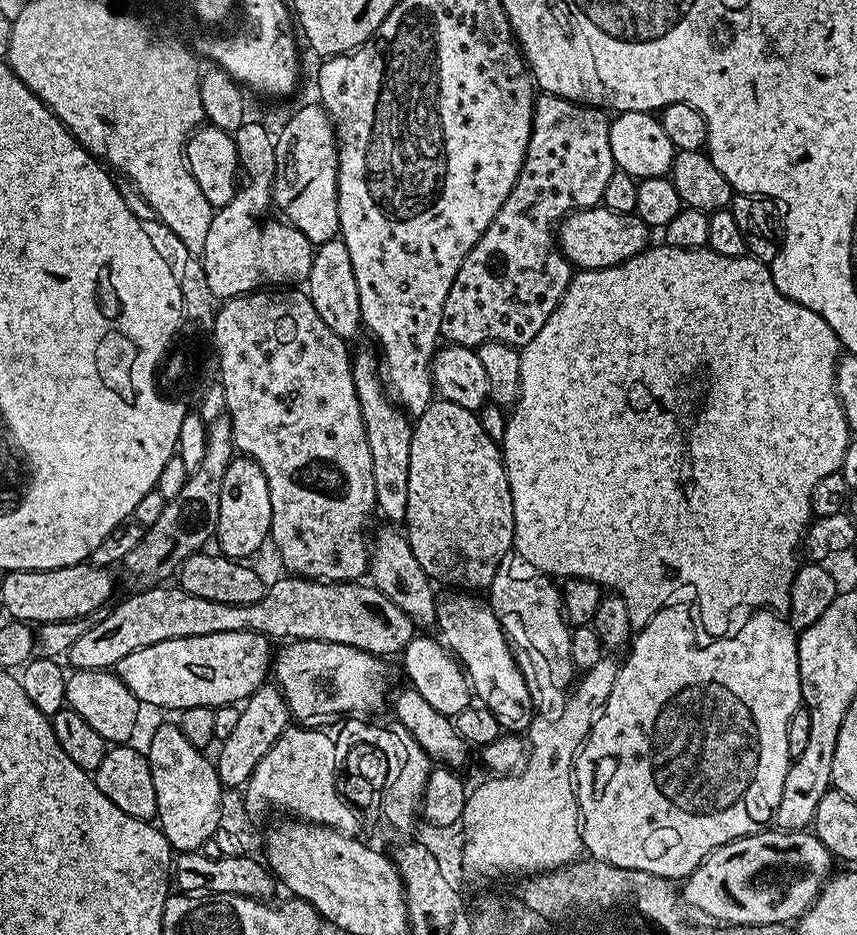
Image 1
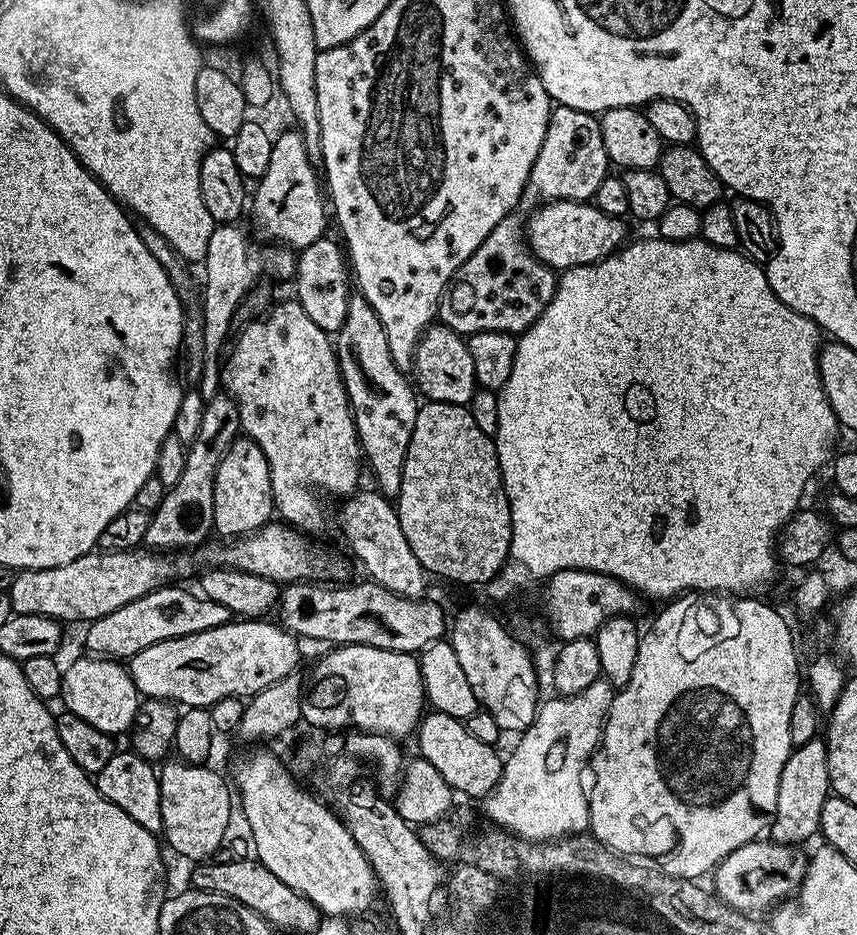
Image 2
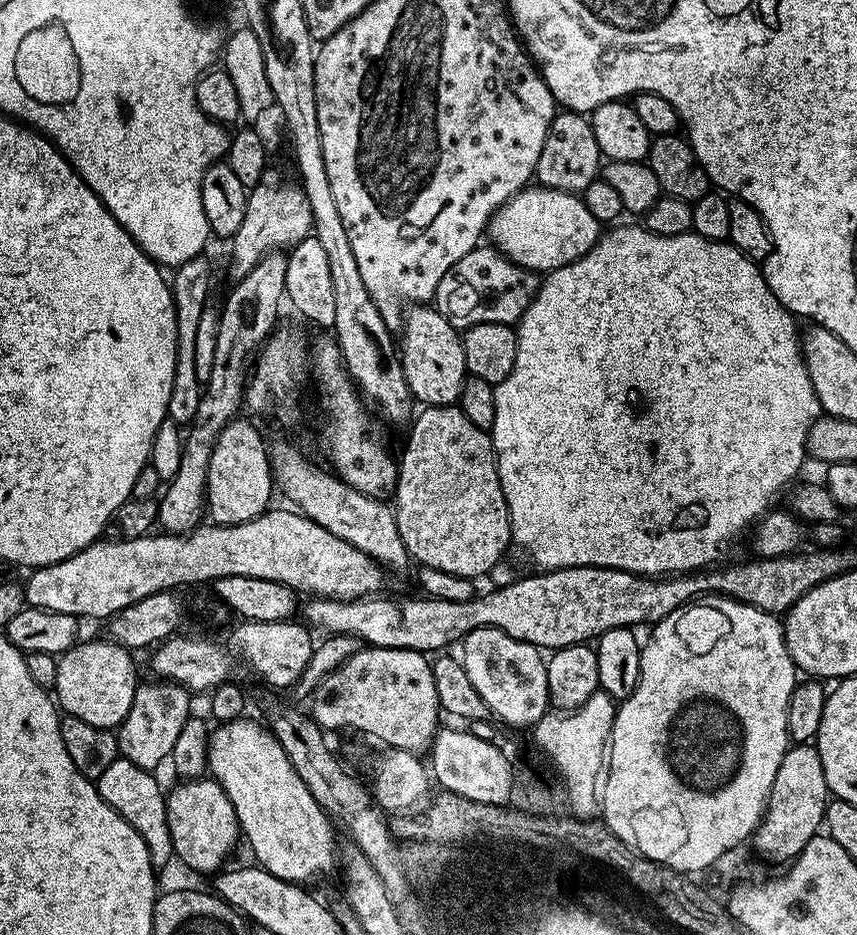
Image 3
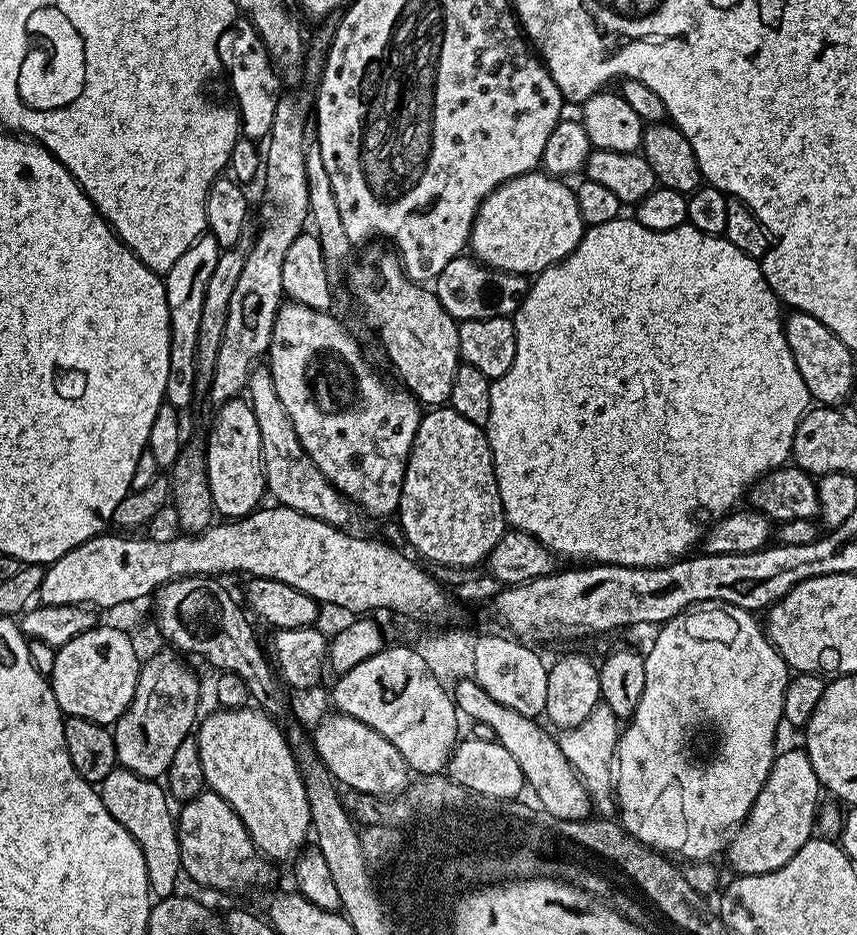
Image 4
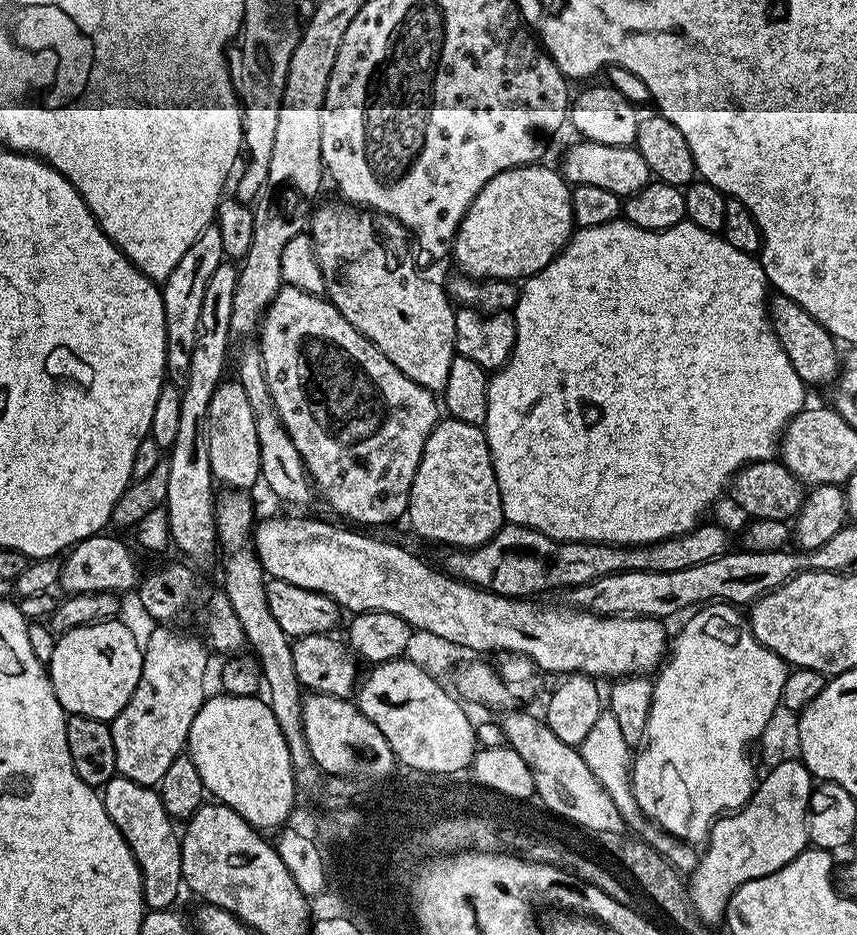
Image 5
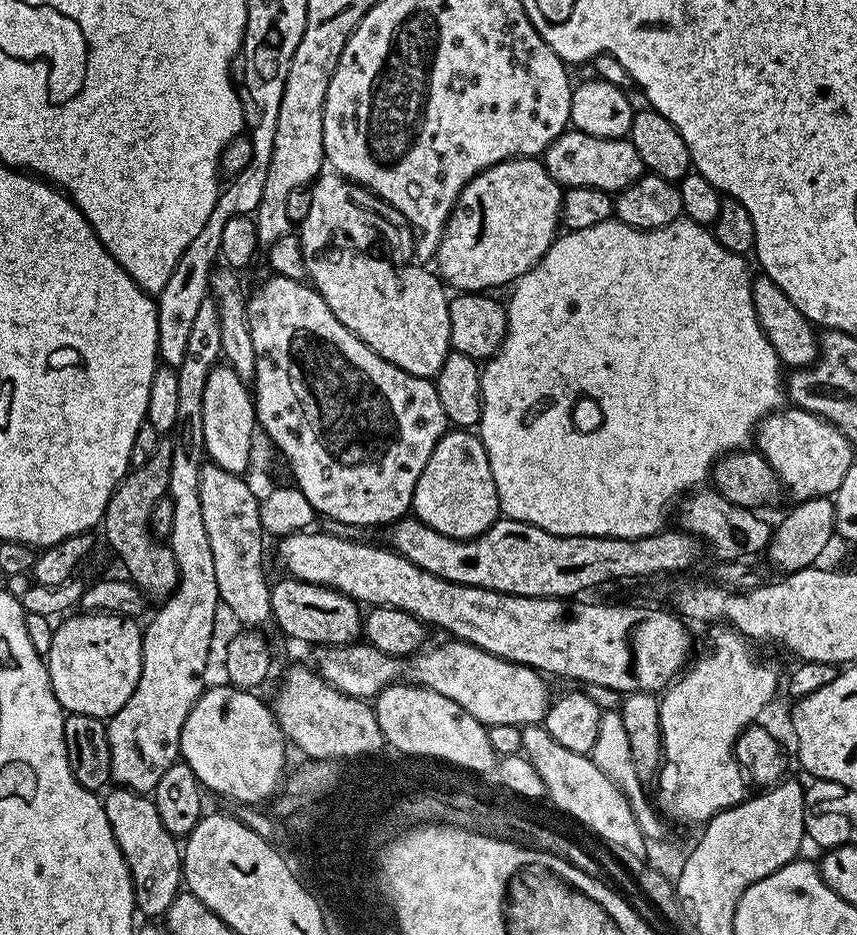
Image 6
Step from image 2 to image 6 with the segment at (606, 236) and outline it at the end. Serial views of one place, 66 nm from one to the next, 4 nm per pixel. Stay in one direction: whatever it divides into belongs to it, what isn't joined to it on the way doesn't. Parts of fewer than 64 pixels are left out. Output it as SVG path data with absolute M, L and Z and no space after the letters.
M540 158L503 160L479 172L456 199L456 207L452 209L448 224L444 227L444 236L434 249L435 267L443 283L449 289L456 288L452 290L457 293L487 293L503 284L515 285L522 274L540 262L556 240L561 227L560 209L564 206L564 194L565 189L554 182L554 178L550 178L543 159Z

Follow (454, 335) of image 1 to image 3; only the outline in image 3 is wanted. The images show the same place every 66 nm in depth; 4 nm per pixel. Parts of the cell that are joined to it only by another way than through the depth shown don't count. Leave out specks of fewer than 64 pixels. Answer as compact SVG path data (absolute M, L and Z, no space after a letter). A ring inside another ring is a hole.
M557 111L550 122L546 142L542 142L542 155L538 157L535 183L541 188L583 194L586 186L598 179L601 172L602 157L598 150L598 138L594 138L591 119L579 112ZM484 247L472 248L470 254L463 256L436 287L435 311L446 317L448 323L457 330L482 322L515 325L538 291L538 280L535 275L526 274L525 269L512 263L499 248Z

